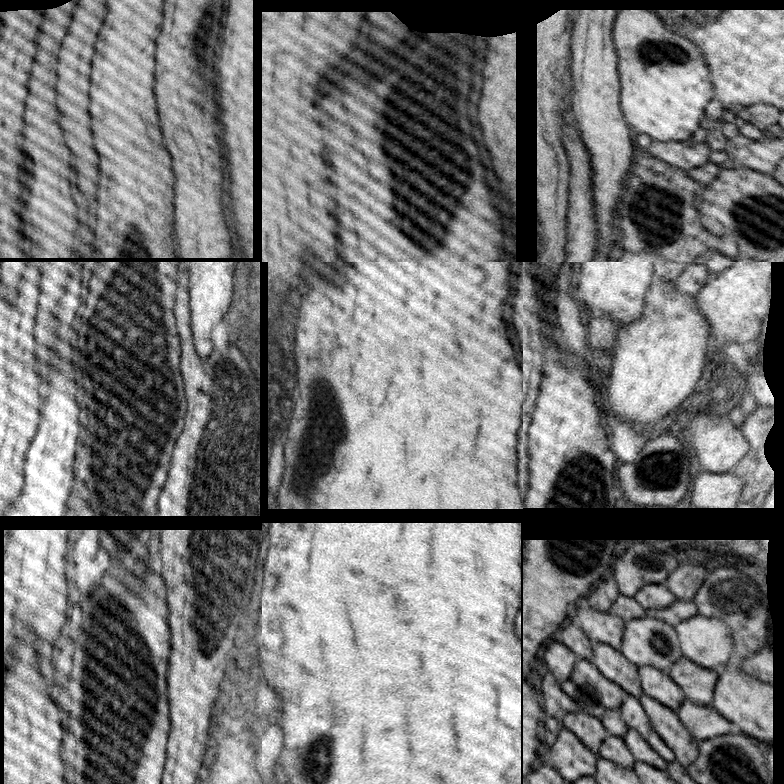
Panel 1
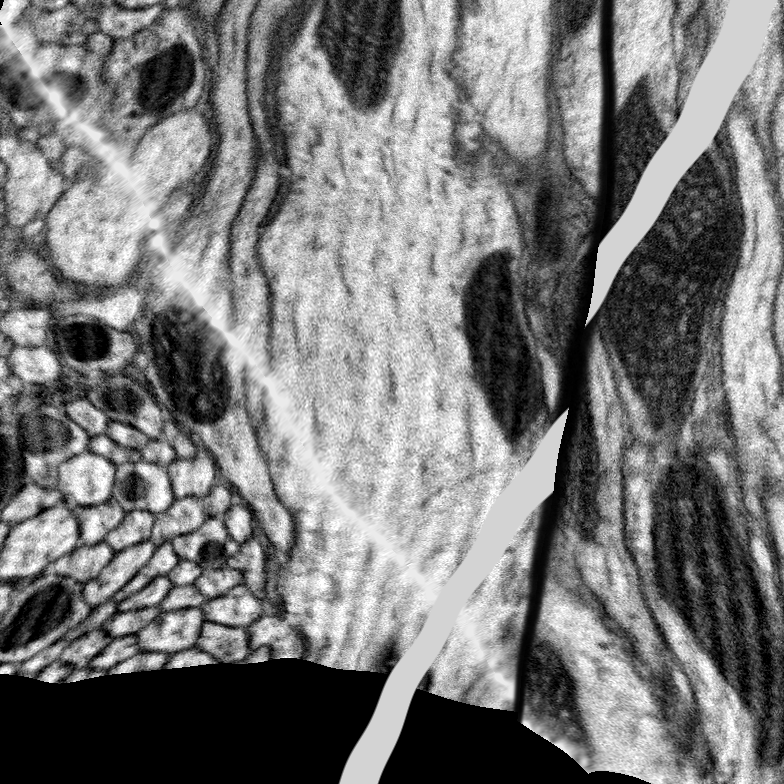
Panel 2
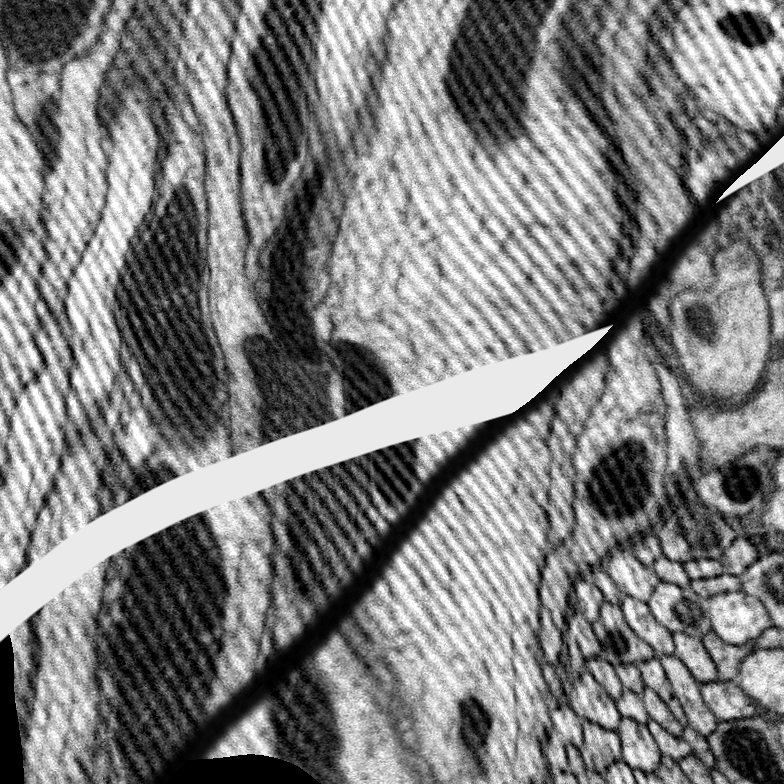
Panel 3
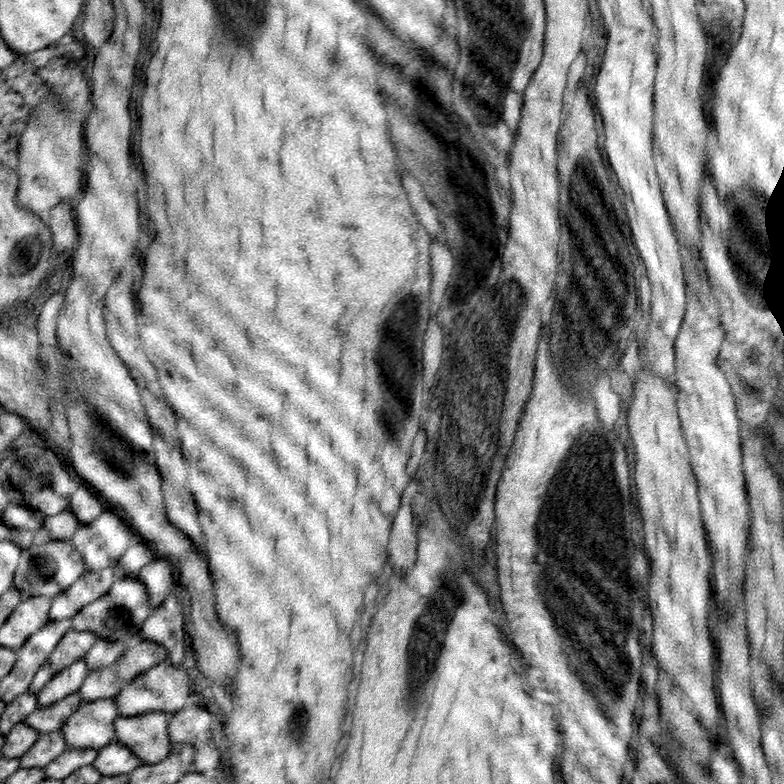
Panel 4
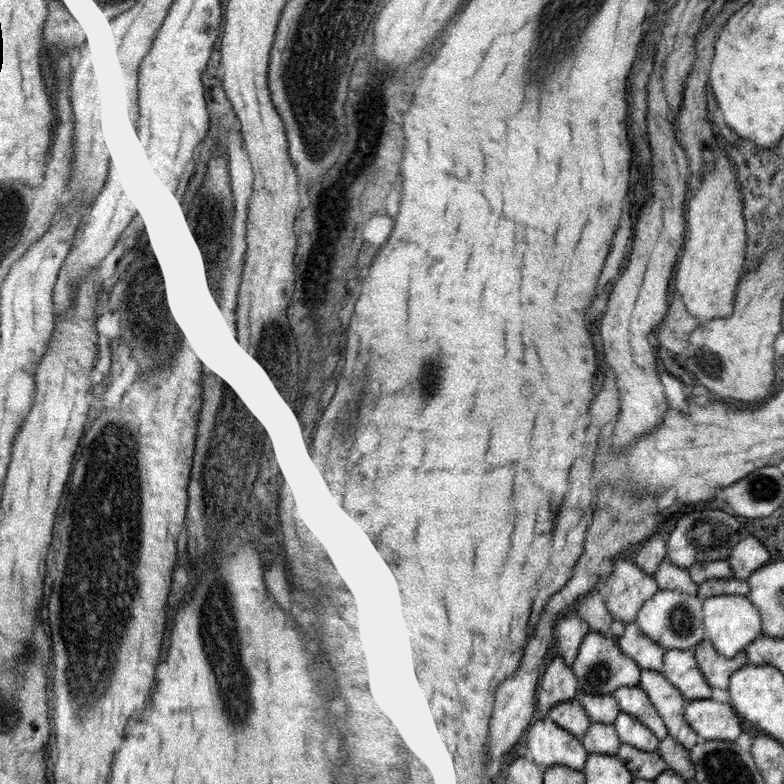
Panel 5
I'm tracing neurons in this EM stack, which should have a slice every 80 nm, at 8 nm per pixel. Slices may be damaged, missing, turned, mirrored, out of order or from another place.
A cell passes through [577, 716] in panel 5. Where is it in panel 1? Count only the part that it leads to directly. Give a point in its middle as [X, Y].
[590, 732]

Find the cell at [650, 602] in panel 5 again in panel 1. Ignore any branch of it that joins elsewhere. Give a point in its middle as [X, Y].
[646, 643]

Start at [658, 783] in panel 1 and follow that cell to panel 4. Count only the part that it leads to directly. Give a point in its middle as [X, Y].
[48, 719]

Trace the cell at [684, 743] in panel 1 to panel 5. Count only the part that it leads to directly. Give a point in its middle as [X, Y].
[671, 708]

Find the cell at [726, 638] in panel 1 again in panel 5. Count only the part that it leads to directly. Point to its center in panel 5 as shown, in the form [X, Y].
[732, 626]

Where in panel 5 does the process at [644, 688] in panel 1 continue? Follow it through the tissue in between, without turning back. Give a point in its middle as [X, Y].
[680, 667]

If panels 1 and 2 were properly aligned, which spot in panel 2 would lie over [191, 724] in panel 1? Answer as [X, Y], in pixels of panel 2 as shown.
[625, 605]

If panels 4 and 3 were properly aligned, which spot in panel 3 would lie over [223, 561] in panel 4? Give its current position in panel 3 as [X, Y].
[530, 565]

